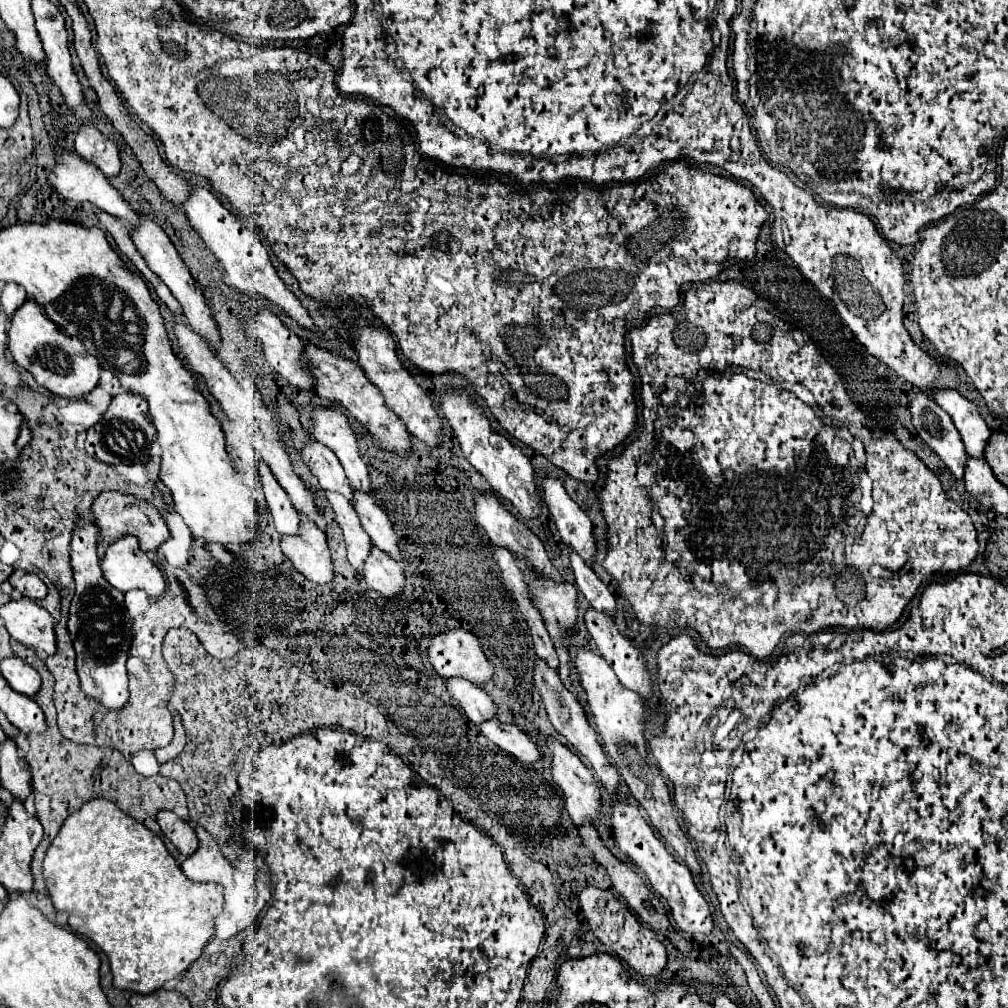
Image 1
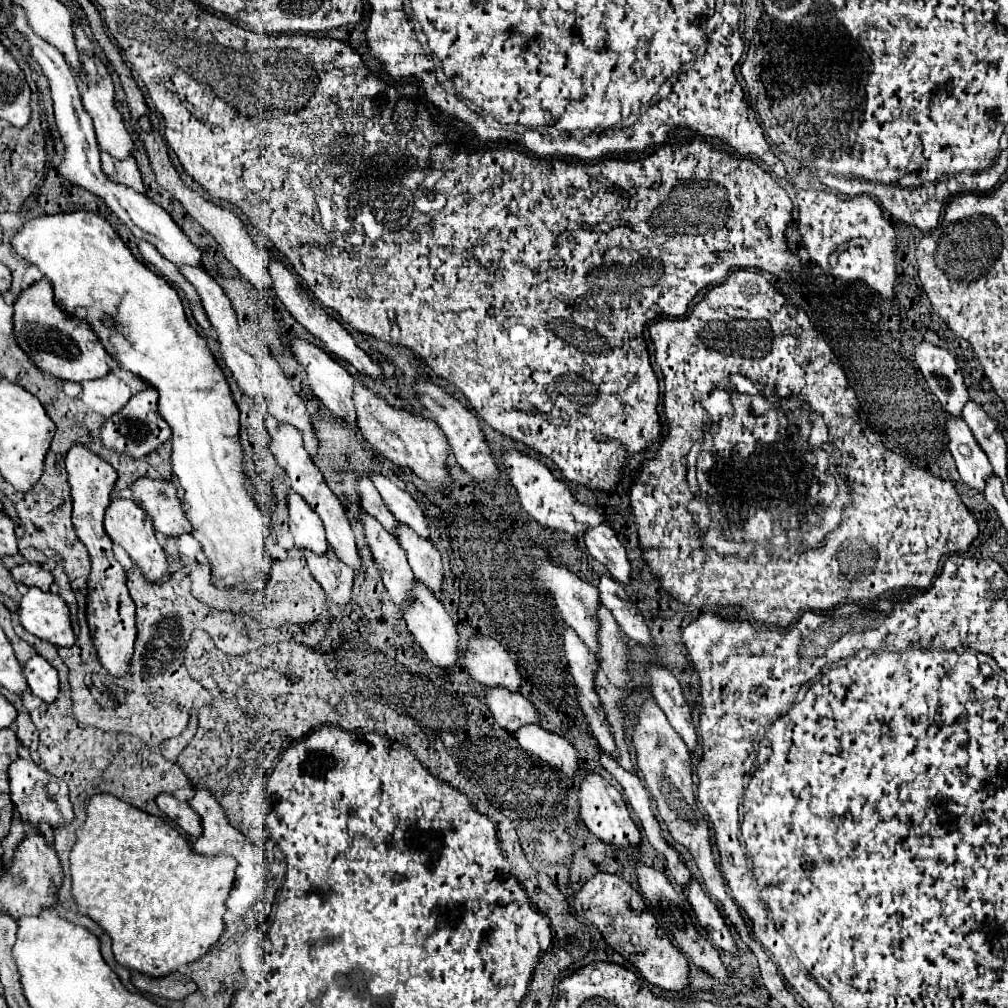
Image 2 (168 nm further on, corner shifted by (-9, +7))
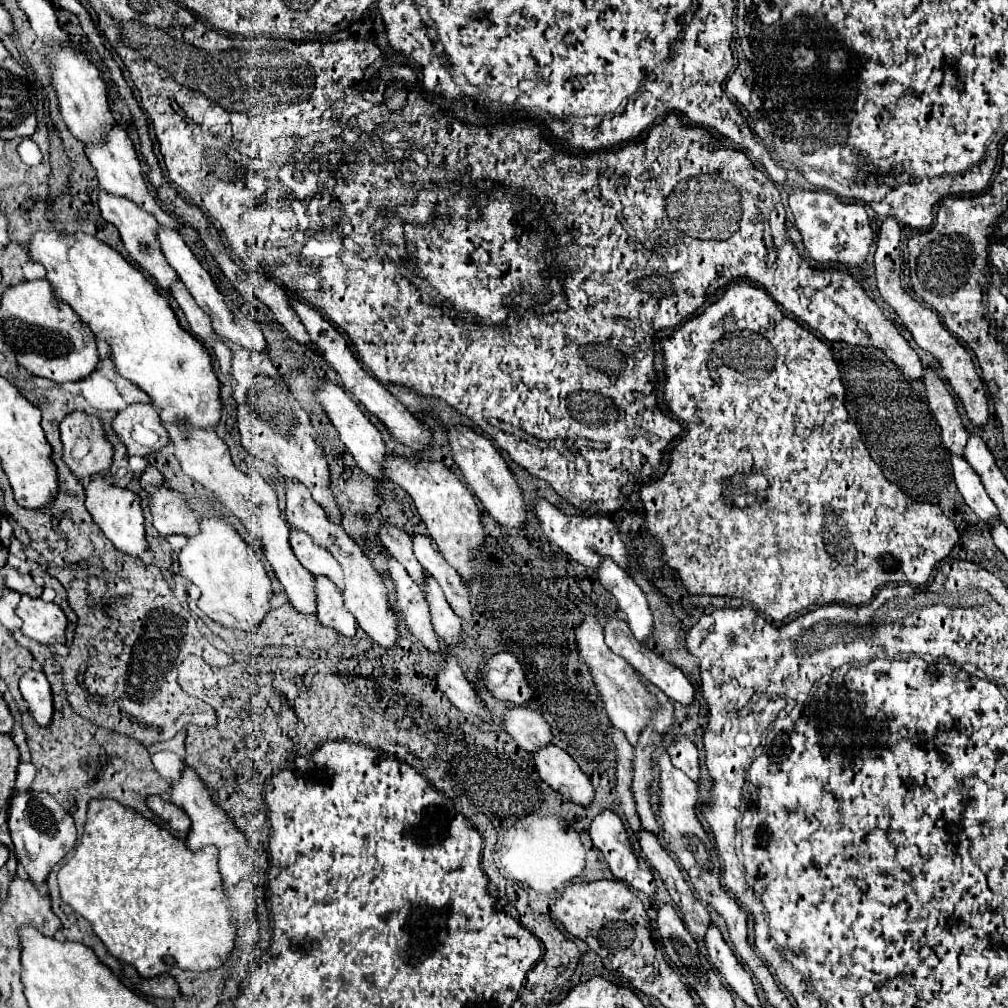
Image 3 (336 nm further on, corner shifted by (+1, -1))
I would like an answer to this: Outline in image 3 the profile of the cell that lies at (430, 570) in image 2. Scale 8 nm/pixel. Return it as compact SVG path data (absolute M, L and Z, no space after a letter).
M429 573L423 575L423 585L425 585L423 591L429 601L429 609L431 609L433 629L453 649L455 645L461 643L461 637L459 637L461 635L461 617L457 617L453 613L451 605L445 601L445 595L441 593L441 587L437 585L437 581L433 581L433 577Z

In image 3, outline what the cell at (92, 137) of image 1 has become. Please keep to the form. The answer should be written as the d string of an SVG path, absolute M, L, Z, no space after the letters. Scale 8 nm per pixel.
M105 191L99 193L99 207L101 207L103 219L107 223L113 223L117 227L117 231L119 231L119 235L123 239L123 245L125 245L129 257L133 261L137 261L141 265L141 269L145 273L149 273L157 281L157 285L161 289L169 291L171 283L177 281L177 273L165 263L165 257L161 255L159 245L155 241L155 229L157 229L155 217L149 215L149 213L145 213L143 209L137 209L137 205L133 205L133 201L129 201L127 197L113 197L111 193L105 193Z

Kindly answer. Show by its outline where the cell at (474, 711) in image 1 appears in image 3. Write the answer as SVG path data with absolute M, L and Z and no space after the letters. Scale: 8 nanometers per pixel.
M507 707L503 713L503 731L525 751L551 743L551 729L539 711L529 707Z

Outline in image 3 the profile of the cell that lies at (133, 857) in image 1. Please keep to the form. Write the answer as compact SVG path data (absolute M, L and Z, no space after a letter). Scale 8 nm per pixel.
M93 799L89 803L81 843L75 849L73 859L59 869L57 881L61 899L93 925L95 935L113 957L133 965L141 977L169 973L173 967L205 971L225 963L237 933L217 861L217 847L209 845L193 853L183 841L129 807L123 807L113 799Z

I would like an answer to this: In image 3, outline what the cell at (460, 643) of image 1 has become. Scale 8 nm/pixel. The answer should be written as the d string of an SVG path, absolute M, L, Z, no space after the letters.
M507 651L495 653L493 657L487 659L487 673L483 675L483 681L485 681L485 689L493 697L501 701L509 701L513 705L523 705L533 695L529 683L525 681L523 667Z

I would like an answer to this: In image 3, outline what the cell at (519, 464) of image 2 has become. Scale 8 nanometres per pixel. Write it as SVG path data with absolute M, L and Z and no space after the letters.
M547 499L535 501L535 517L539 519L541 531L549 543L559 545L577 563L595 569L603 557L613 557L625 571L627 569L627 549L607 515L565 515L561 509L551 505Z

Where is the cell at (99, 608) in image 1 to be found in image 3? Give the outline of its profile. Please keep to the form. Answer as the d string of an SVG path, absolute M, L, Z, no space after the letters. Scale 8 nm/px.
M85 413L67 415L61 421L61 441L63 441L63 461L81 483L89 483L93 475L103 475L111 467L113 451L103 437L103 427L97 417L91 417Z

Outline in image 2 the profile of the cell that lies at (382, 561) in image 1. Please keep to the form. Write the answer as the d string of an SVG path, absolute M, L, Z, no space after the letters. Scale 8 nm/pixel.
M415 581L415 601L405 611L405 621L407 621L409 631L413 633L413 637L423 647L425 655L429 657L429 661L435 667L439 667L447 673L453 673L459 667L457 665L459 663L459 635L457 635L455 623L453 623L451 615L445 611L445 607L441 605L441 601L433 593L423 589L421 581Z

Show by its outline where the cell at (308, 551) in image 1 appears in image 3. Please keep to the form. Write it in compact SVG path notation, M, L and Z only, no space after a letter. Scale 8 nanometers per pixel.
M315 577L315 593L317 593L317 619L339 633L353 637L357 621L345 609L341 591L333 585L333 581L329 581L327 577Z

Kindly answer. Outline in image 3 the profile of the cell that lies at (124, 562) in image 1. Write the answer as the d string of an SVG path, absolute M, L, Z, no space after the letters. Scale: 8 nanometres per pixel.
M93 477L93 481L85 487L85 493L87 493L87 499L85 499L87 511L91 513L99 529L105 533L105 537L115 545L115 549L129 557L143 559L143 555L147 553L147 539L145 539L143 511L141 511L139 497L129 489L109 485L105 477Z

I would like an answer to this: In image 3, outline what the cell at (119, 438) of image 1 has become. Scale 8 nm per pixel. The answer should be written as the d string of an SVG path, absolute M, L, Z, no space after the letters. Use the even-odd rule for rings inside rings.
M149 403L127 405L113 419L113 431L117 439L125 445L129 457L131 455L149 457L169 441L167 431L161 425L155 407ZM135 427L137 427L137 439L133 437Z

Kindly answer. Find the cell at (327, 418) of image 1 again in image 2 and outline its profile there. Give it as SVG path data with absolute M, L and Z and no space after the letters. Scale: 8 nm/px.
M371 473L369 477L371 477L373 485L377 487L377 491L381 493L385 505L391 509L391 513L393 513L403 525L411 527L421 539L431 539L431 537L429 537L429 535L431 535L431 533L429 533L429 527L427 527L427 519L425 519L421 507L417 505L417 501L415 501L409 493L401 491L401 489L399 489L395 483L391 483L387 477L377 475L377 473Z

